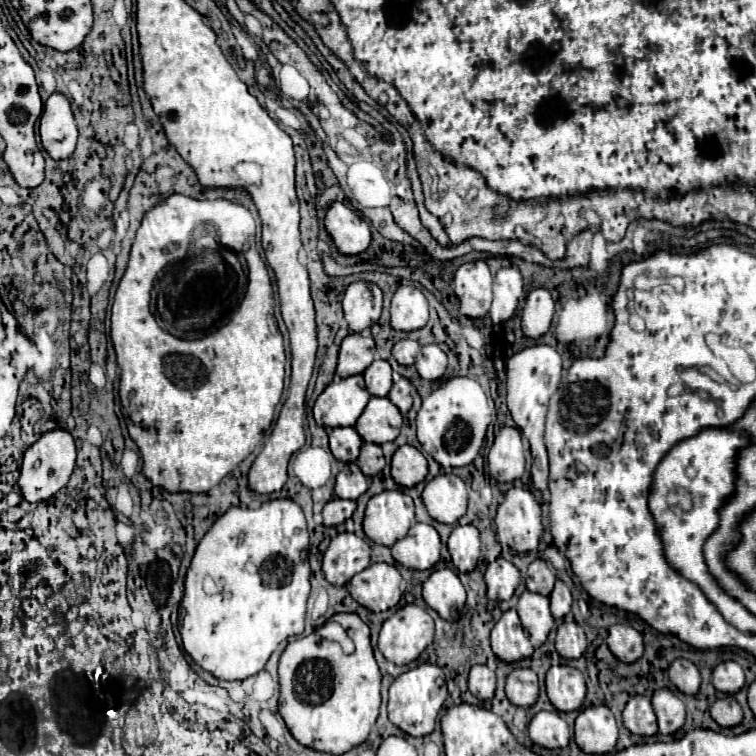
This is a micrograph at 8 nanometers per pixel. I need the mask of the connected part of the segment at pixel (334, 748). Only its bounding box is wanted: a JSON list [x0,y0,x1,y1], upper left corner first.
[279,613,381,755]

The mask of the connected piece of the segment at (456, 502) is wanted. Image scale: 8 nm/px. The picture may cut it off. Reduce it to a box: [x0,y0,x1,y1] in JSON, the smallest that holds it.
[423,473,467,525]

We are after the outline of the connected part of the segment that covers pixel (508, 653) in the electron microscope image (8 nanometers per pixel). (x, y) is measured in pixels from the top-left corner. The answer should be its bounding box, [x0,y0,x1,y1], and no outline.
[490,609,533,663]

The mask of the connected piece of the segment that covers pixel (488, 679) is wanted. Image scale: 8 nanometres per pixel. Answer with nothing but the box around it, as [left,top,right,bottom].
[469,665,495,701]

